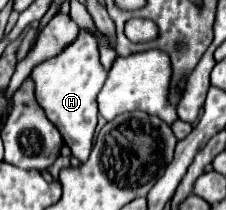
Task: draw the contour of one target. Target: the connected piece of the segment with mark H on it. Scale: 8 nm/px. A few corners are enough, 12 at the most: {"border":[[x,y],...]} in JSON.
{"border":[[80,30],[30,78],[72,156],[86,162],[106,80]]}

